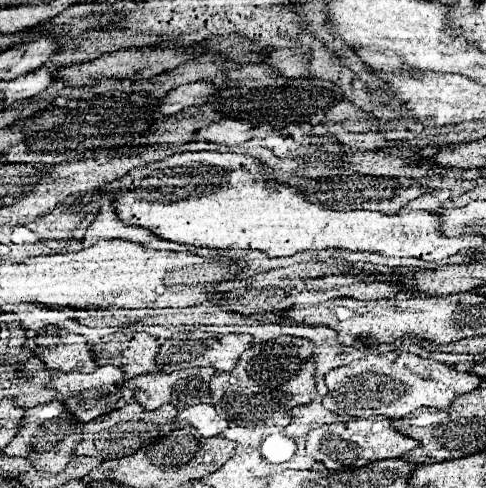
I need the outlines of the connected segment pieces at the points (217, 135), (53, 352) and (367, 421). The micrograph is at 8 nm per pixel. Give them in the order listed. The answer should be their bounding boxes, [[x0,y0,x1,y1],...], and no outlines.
[[196,120,250,146],[24,332,96,372],[306,418,416,470]]

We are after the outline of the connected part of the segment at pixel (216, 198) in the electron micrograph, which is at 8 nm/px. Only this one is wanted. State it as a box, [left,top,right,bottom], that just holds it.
[102,152,464,260]

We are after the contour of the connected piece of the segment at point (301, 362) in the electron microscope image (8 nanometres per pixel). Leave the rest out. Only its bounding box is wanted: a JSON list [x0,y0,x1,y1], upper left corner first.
[210,336,316,426]

